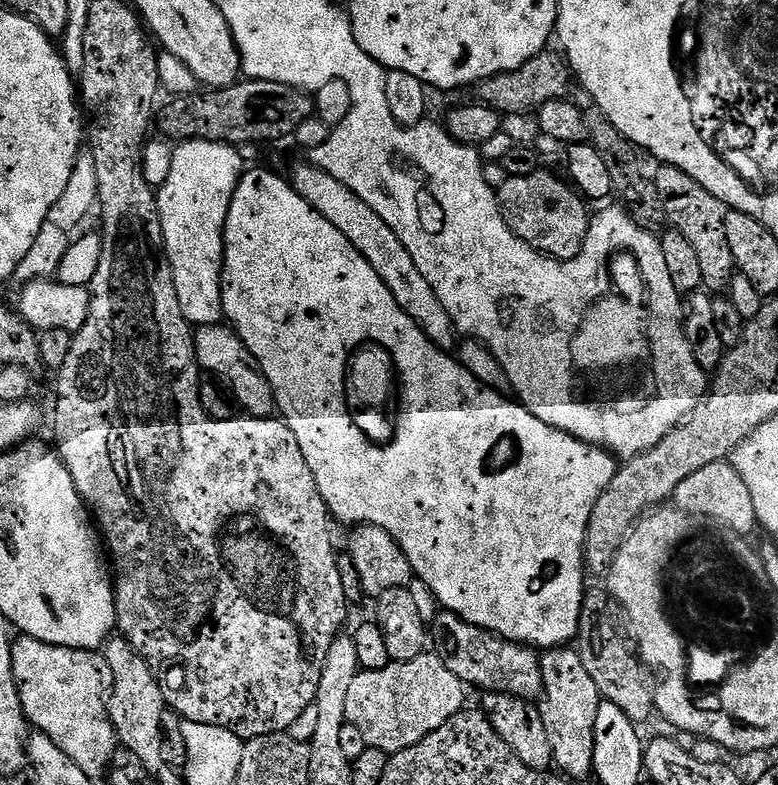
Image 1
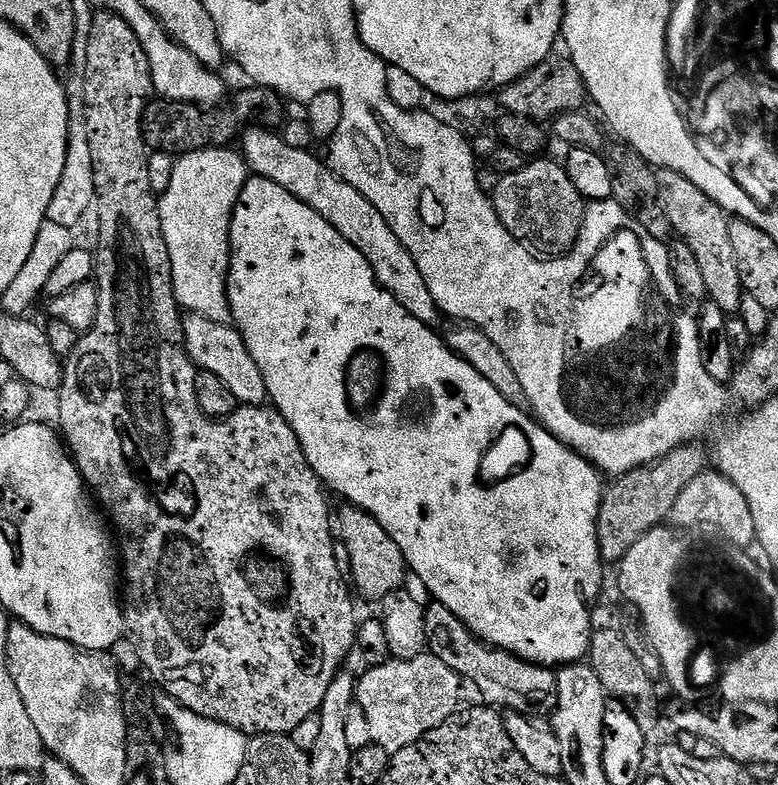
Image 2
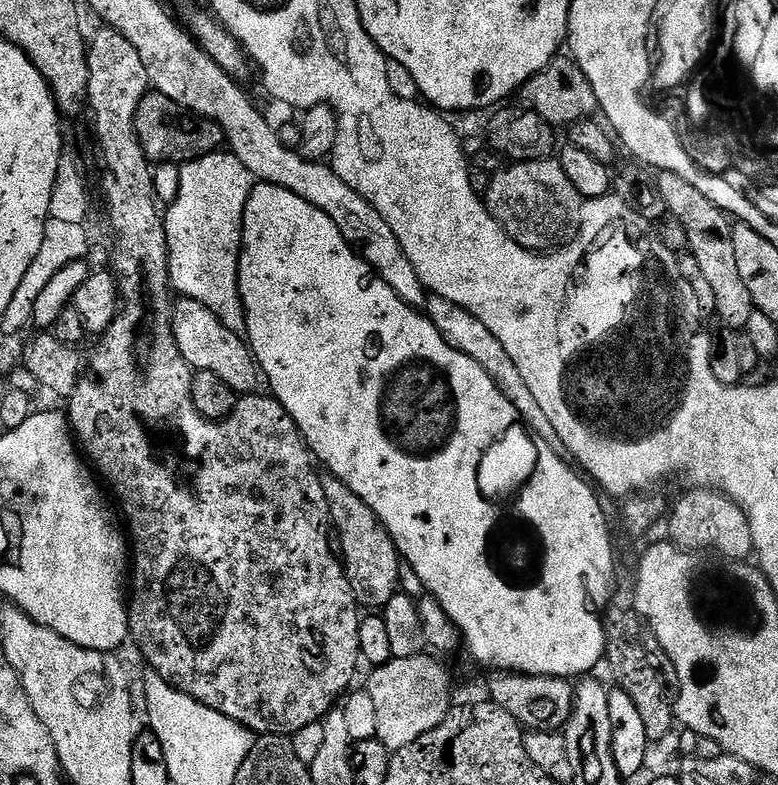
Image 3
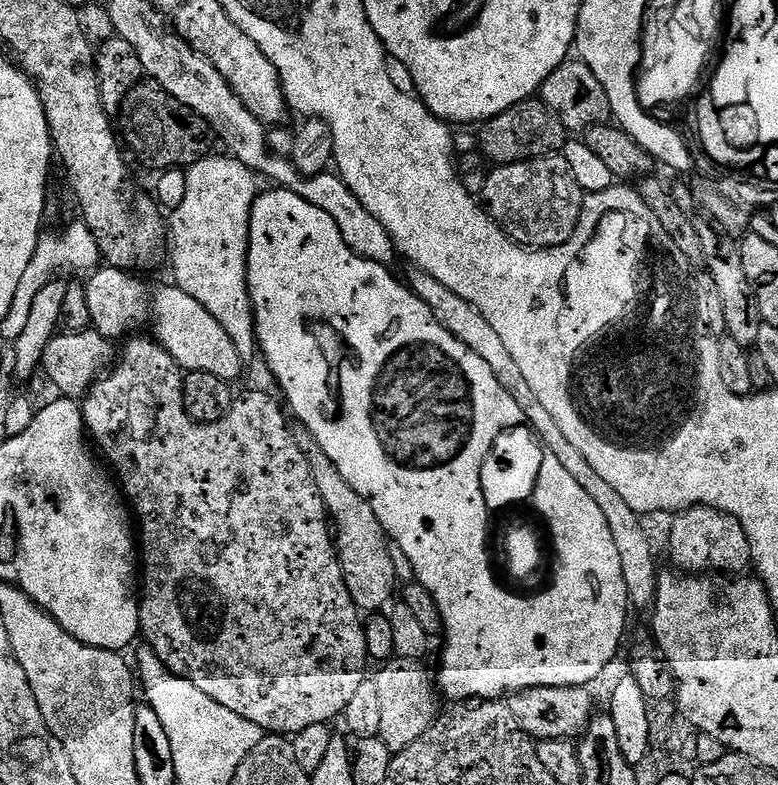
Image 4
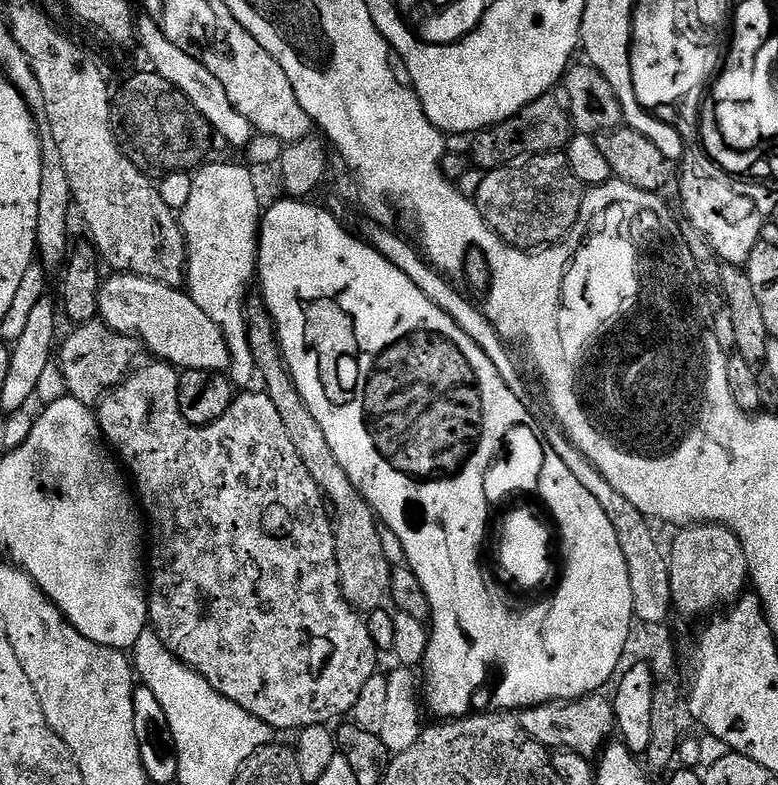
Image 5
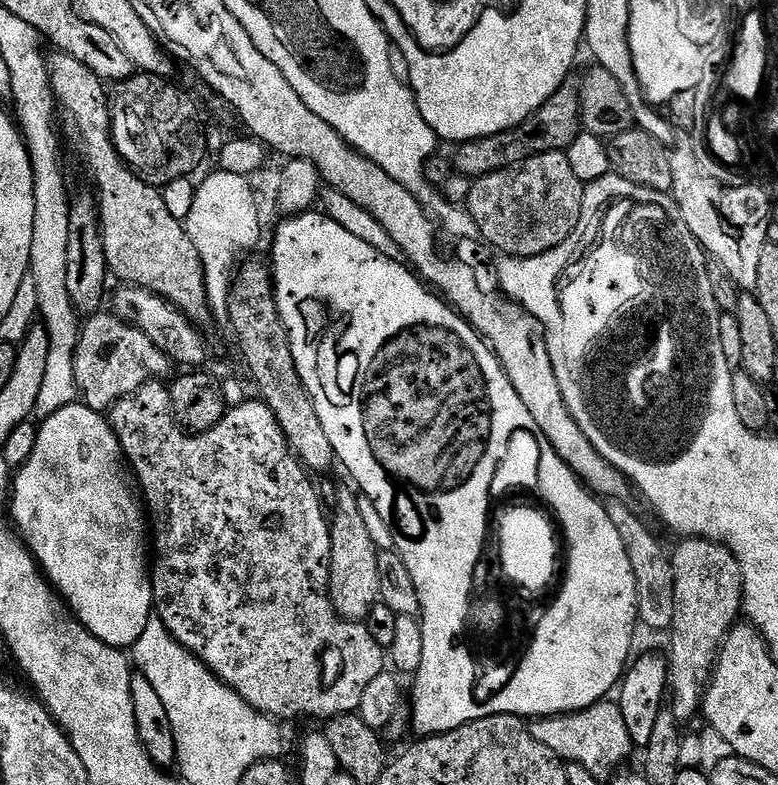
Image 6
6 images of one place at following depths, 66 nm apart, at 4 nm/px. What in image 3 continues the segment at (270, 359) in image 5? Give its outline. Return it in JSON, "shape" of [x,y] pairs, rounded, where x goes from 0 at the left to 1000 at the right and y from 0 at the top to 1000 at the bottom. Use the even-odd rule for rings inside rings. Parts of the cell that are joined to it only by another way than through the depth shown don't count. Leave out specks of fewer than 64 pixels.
{"shape":[[[425,604],[413,605],[411,613],[422,636],[425,671],[437,676],[434,698],[459,766],[473,777],[492,776],[501,767],[501,762],[512,758],[513,718],[517,715],[514,703],[486,655],[481,655],[481,650],[476,650],[476,645],[470,645],[470,639],[465,639],[465,634],[460,634],[460,629],[450,624],[450,619]]]}

